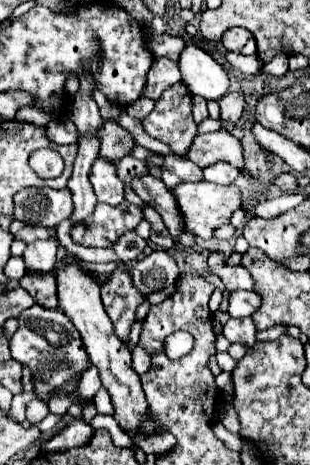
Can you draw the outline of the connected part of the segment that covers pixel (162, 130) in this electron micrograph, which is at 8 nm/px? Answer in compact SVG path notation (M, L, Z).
M182 82L168 88L156 102L154 110L146 116L146 122L142 122L142 126L152 138L168 144L174 154L186 156L196 136L190 90L186 90Z

